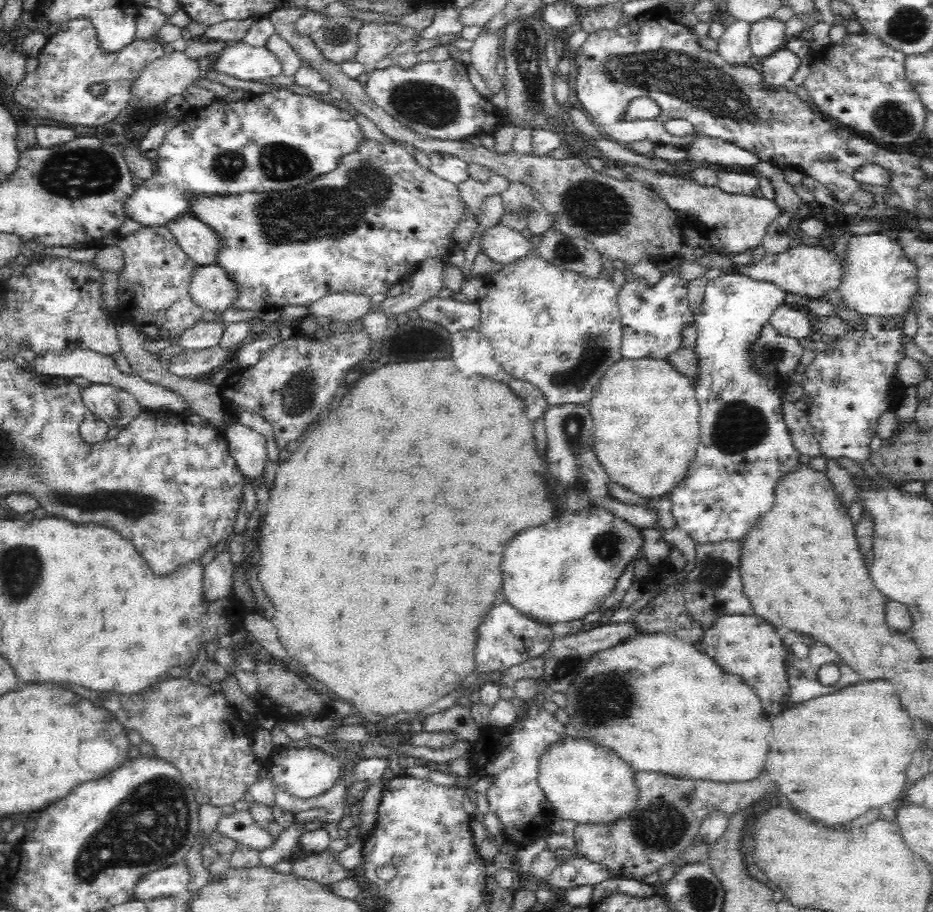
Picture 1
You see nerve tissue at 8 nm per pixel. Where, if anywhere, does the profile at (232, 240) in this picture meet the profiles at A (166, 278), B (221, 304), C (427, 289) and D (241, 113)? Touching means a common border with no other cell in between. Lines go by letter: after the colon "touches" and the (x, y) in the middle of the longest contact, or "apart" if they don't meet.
A: apart
B: touches (232, 279)
C: touches (430, 257)
D: touches (274, 190)

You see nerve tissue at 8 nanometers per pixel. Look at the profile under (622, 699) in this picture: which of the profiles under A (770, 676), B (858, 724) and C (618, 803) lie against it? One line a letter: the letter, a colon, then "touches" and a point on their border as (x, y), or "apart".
A: touches (742, 680)
B: touches (767, 740)
C: touches (610, 749)

